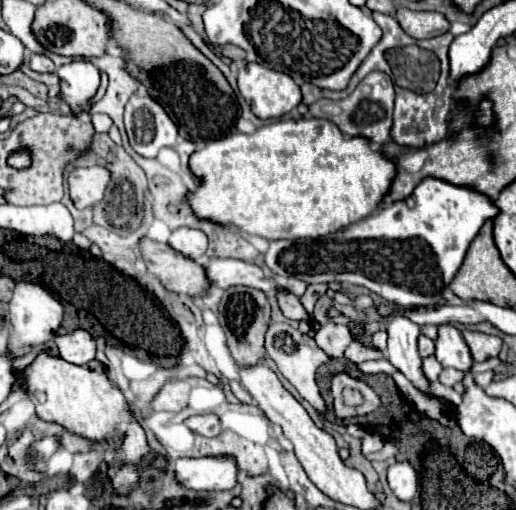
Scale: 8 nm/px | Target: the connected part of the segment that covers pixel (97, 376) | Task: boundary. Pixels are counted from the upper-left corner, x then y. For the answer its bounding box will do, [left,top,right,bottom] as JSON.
[27,352,149,492]

